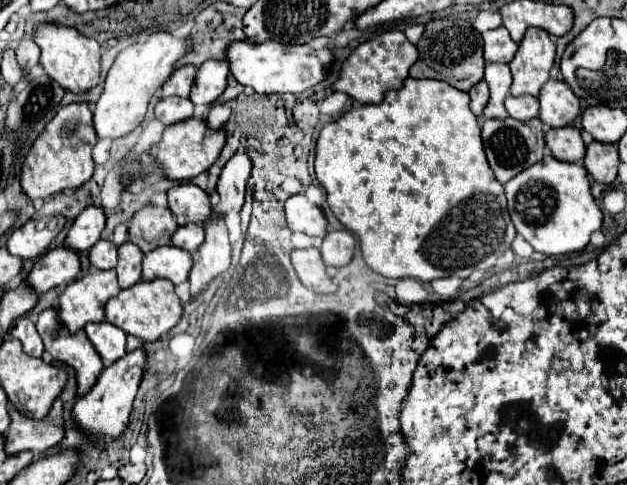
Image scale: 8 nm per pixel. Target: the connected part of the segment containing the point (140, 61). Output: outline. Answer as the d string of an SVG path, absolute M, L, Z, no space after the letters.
M153 32L145 42L137 42L125 48L113 62L103 82L101 98L95 104L93 126L97 138L121 138L135 130L145 112L155 90L171 76L173 64L189 50L189 42L185 38L175 38L167 32Z

